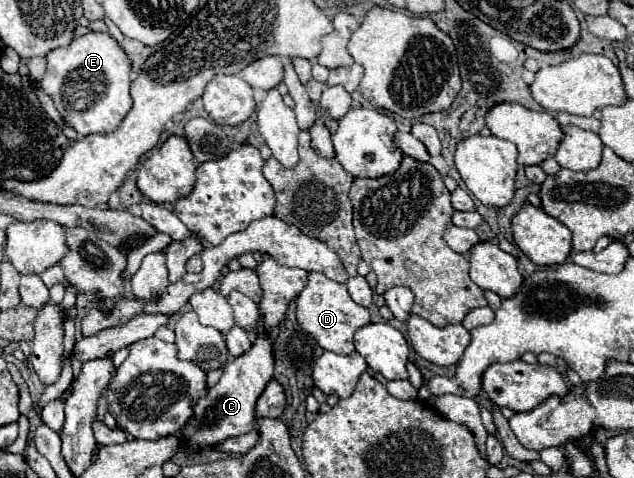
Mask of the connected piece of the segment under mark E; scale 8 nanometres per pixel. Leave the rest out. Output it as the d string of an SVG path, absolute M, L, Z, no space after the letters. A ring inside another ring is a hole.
M88 32L74 38L72 44L64 48L54 48L46 58L48 68L40 86L54 100L66 124L70 124L80 136L114 132L114 128L118 128L132 108L132 62L116 38L108 32Z

